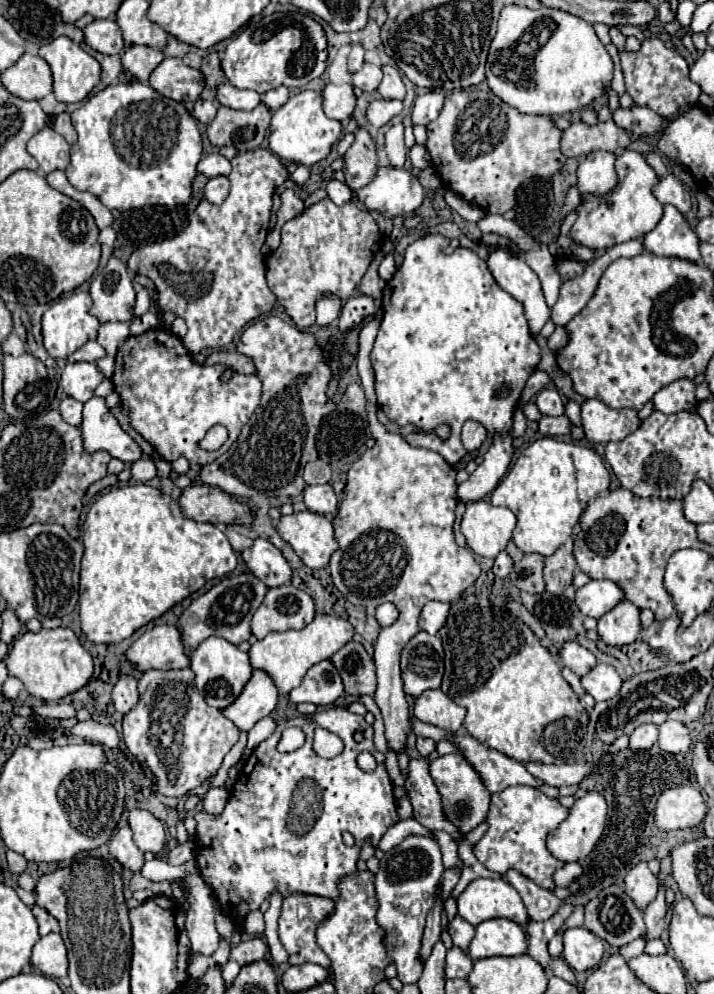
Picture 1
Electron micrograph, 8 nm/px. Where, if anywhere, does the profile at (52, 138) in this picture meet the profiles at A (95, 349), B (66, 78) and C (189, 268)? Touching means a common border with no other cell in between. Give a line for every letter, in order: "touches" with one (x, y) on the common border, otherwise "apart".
A: apart
B: apart
C: apart

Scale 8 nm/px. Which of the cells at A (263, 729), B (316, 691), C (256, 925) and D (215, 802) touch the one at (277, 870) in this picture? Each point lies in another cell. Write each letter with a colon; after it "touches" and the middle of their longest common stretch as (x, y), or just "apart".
A: touches (262, 741)
B: touches (329, 705)
C: touches (250, 911)
D: touches (221, 812)

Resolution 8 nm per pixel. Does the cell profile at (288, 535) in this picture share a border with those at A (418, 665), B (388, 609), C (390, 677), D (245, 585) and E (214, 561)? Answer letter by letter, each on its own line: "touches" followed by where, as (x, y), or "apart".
A: apart
B: apart
C: touches (336, 542)
D: apart
E: apart

